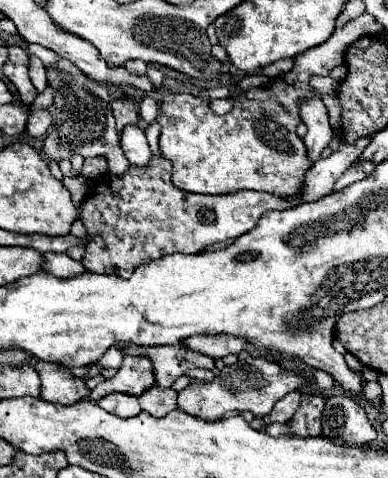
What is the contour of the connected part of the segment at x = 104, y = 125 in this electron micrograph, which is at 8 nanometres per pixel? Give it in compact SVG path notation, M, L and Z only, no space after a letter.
M59 59L53 67L47 67L47 81L53 87L53 105L55 105L55 121L51 131L43 143L43 151L47 159L61 161L71 159L73 153L83 157L105 155L108 160L108 174L121 176L129 169L129 161L119 147L119 135L115 131L115 117L111 113L109 91L103 83L97 83L81 73L67 59Z

